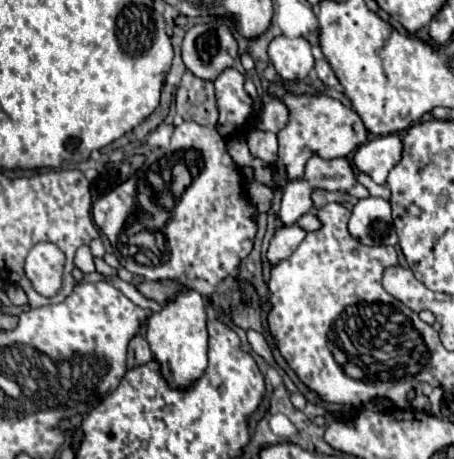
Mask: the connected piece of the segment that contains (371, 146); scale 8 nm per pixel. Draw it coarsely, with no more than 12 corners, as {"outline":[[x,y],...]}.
{"outline":[[380,136],[358,146],[354,166],[386,184],[398,164],[400,136]]}

